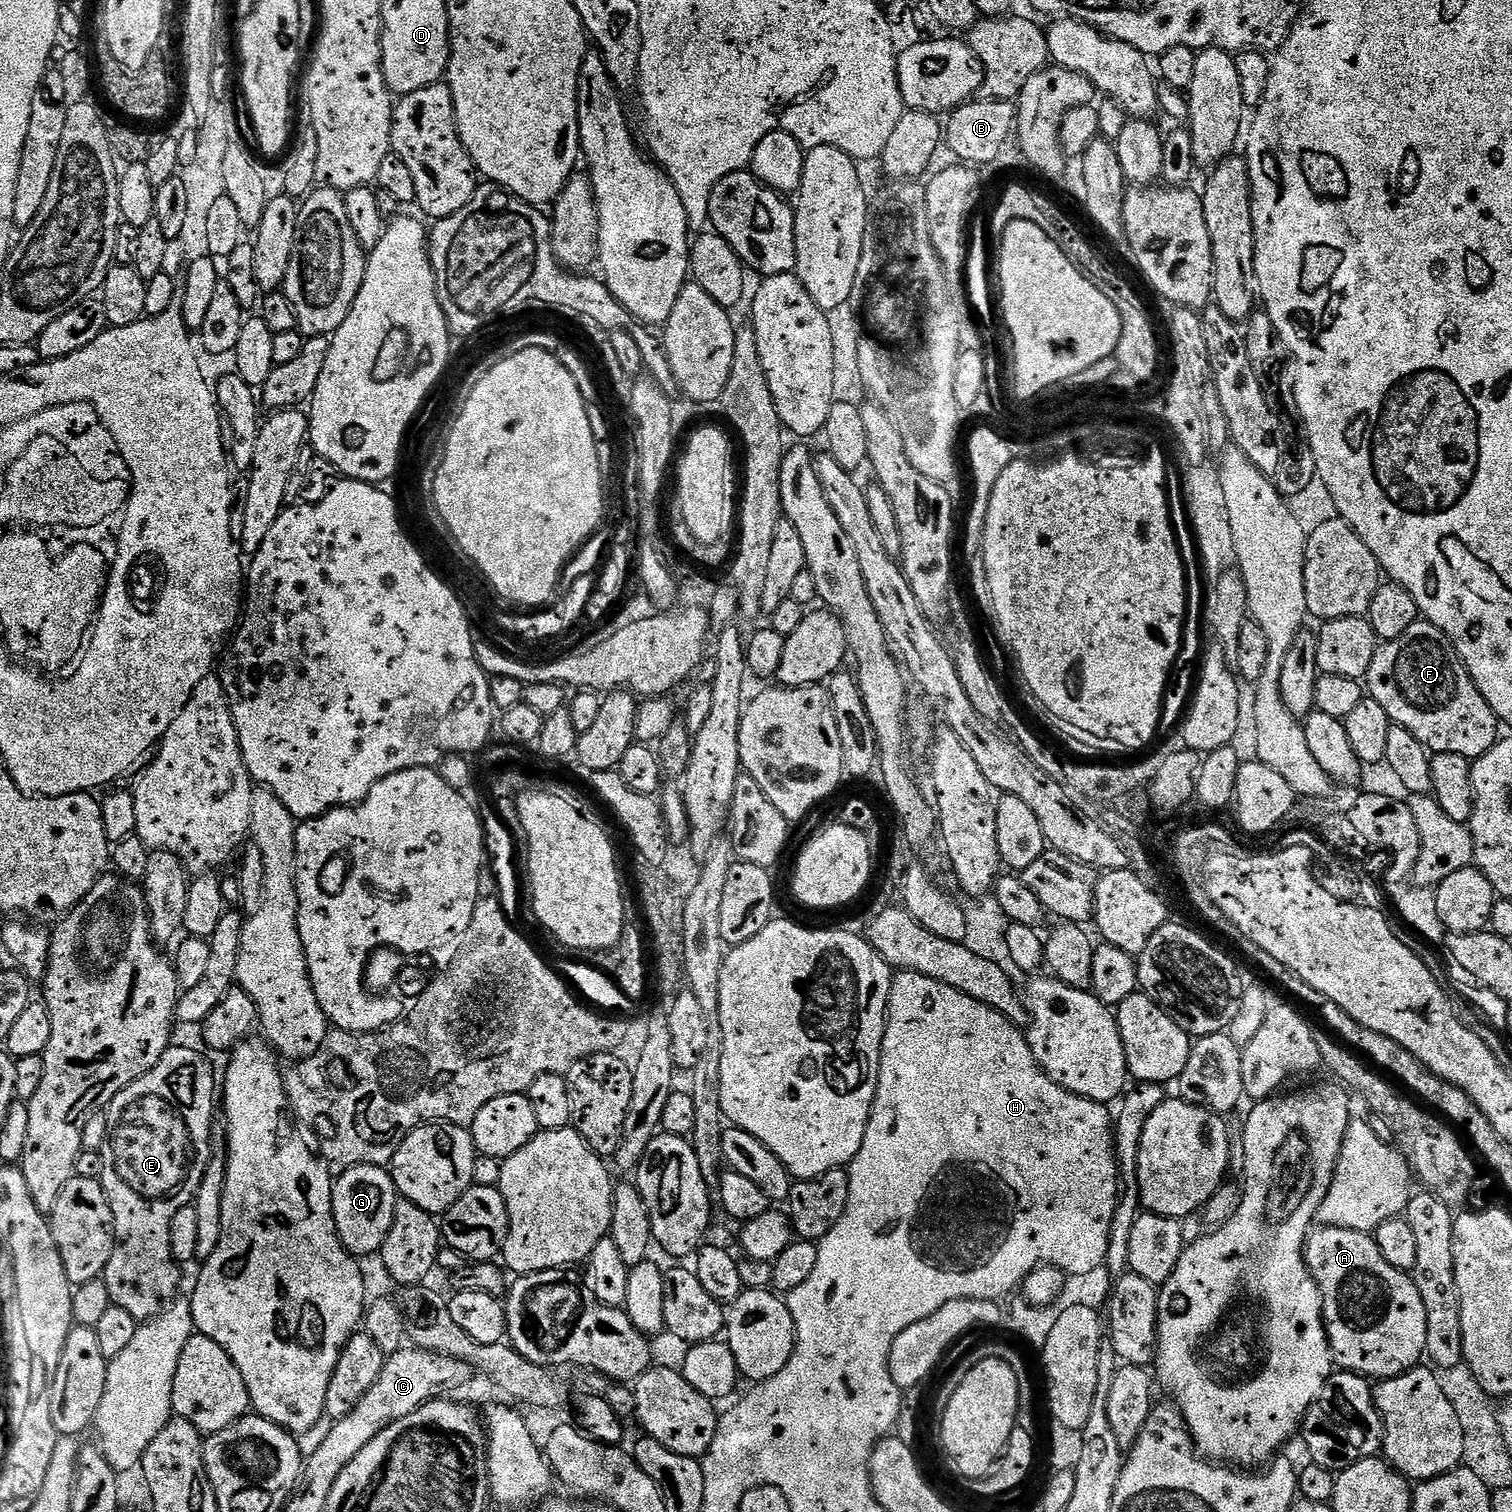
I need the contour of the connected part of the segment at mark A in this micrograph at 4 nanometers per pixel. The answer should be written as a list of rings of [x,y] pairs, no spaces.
[[[1317,1227],[1304,1246],[1304,1261],[1322,1294],[1324,1325],[1337,1369],[1357,1372],[1365,1378],[1376,1376],[1380,1380],[1389,1380],[1417,1367],[1425,1359],[1426,1306],[1422,1306],[1418,1286],[1414,1286],[1409,1273],[1394,1270],[1394,1266],[1382,1258],[1382,1250],[1378,1250],[1375,1239],[1369,1233]]]

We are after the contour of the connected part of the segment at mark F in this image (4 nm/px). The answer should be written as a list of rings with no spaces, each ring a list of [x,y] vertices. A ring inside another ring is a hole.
[[[1416,620],[1402,638],[1385,640],[1377,647],[1366,677],[1366,692],[1386,710],[1393,724],[1410,730],[1429,753],[1462,754],[1475,762],[1497,742],[1494,710],[1474,686],[1450,638],[1429,620]]]

